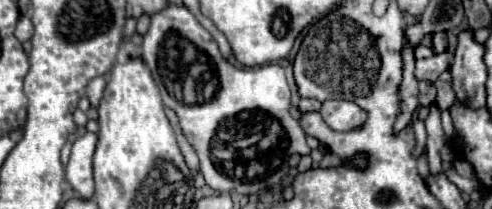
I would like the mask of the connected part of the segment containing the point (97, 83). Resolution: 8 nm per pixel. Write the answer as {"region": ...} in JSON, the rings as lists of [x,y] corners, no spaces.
{"region":[[[93,78],[89,84],[87,84],[87,98],[91,102],[91,106],[99,106],[99,100],[103,96],[103,90],[105,90],[105,78]]]}

